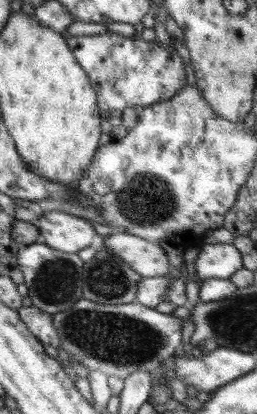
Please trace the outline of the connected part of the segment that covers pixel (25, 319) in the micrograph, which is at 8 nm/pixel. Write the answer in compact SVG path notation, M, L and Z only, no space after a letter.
M21 306L18 309L21 321L27 326L27 329L37 338L41 343L53 345L57 349L60 347L61 340L54 328L52 322L52 314L45 313L35 306Z

